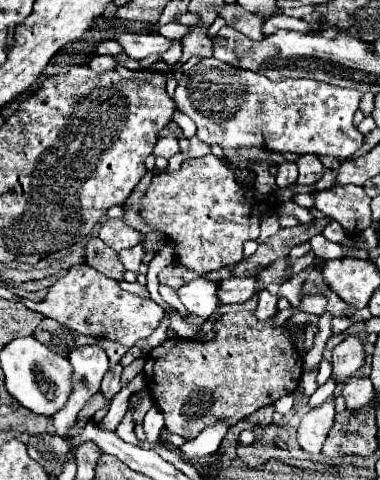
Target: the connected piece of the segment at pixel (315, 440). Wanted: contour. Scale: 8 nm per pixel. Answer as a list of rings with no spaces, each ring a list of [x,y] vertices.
[[[330,398],[322,406],[312,408],[308,414],[304,414],[304,418],[298,426],[298,442],[306,452],[310,452],[310,454],[320,452],[330,428],[334,426],[334,416],[336,416],[334,402],[336,402],[336,398]]]

